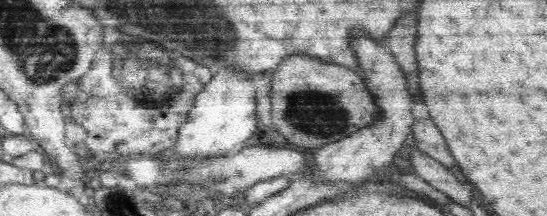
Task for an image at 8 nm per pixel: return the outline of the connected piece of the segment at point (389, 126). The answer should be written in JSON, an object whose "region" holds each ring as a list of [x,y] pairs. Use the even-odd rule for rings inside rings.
{"region":[[[353,30],[351,32],[351,40],[349,40],[349,46],[357,58],[357,68],[363,81],[363,86],[367,89],[367,93],[371,95],[373,99],[373,105],[375,105],[375,116],[371,122],[367,122],[365,126],[361,126],[359,130],[347,134],[345,138],[341,138],[335,142],[323,145],[318,149],[312,151],[312,166],[311,173],[316,173],[322,178],[334,178],[334,180],[365,180],[365,178],[371,178],[383,166],[390,166],[396,152],[401,148],[403,142],[405,142],[406,136],[410,133],[410,126],[413,124],[413,106],[416,103],[415,93],[409,91],[409,80],[407,80],[406,73],[401,70],[401,66],[397,64],[393,52],[375,42],[371,38],[371,34],[367,30]]]}

